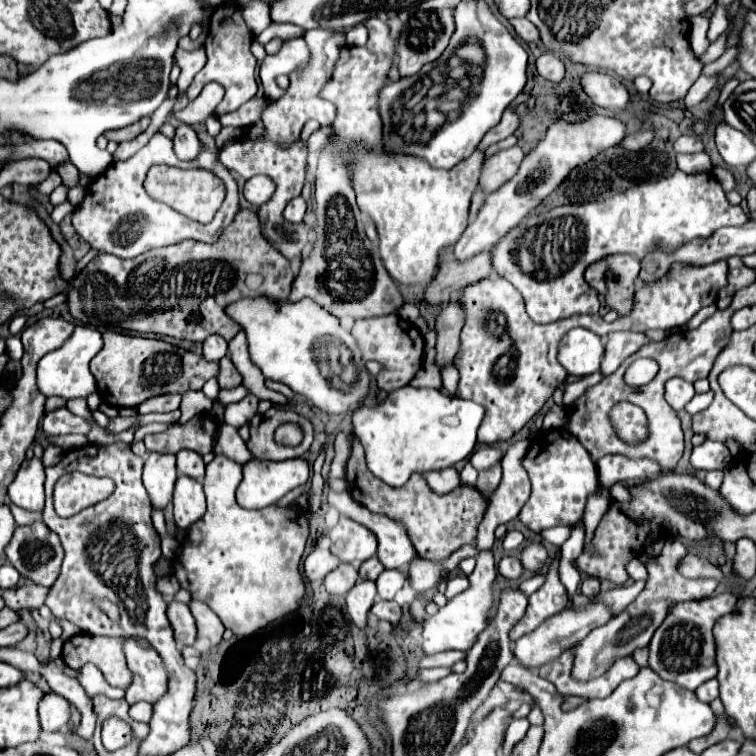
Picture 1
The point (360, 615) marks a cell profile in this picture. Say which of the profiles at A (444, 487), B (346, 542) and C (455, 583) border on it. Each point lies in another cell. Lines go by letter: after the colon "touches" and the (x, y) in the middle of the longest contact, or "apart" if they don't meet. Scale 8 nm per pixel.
A: apart
B: apart
C: apart

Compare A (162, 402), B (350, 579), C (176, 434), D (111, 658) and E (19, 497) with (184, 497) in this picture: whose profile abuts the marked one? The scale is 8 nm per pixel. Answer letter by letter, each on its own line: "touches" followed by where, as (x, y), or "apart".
A: apart
B: apart
C: apart
D: apart
E: apart

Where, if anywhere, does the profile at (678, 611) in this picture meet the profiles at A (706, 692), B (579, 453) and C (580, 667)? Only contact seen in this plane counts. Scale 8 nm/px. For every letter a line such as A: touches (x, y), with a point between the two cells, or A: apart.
A: touches (703, 683)
B: apart
C: touches (670, 609)

